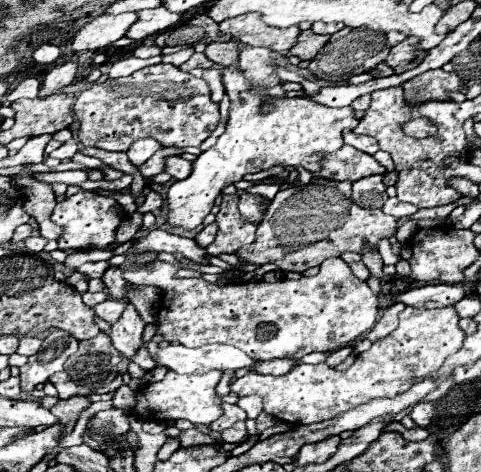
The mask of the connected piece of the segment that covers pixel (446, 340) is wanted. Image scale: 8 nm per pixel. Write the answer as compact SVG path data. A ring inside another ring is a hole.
M454 306L434 310L404 308L398 314L398 320L400 324L394 332L376 340L372 348L356 356L354 364L344 372L330 368L326 362L314 366L298 364L284 376L262 376L248 372L246 376L232 382L230 388L238 396L258 394L264 402L264 412L292 426L330 420L336 414L362 404L364 400L398 396L412 386L408 384L412 376L428 376L428 372L436 372L436 368L440 368L464 340Z

